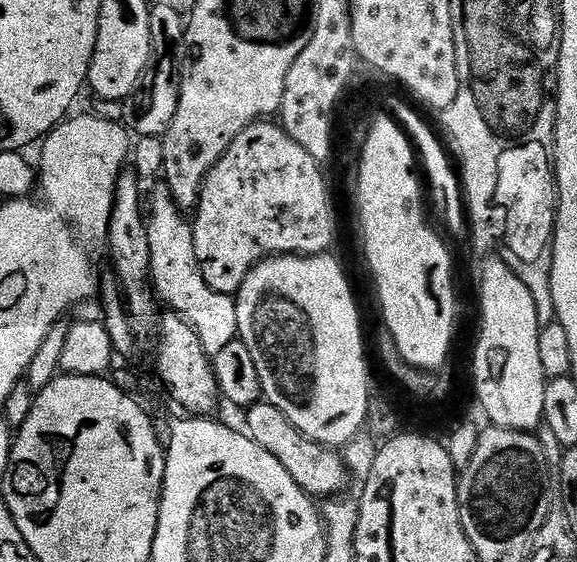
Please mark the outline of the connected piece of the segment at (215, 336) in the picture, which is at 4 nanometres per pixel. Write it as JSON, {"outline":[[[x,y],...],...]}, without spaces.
{"outline":[[[159,188],[159,191],[149,198],[149,217],[146,224],[149,232],[151,281],[158,299],[195,327],[208,357],[216,356],[237,334],[234,297],[213,292],[213,288],[205,284],[205,276],[199,274],[197,266],[192,223],[167,189]]]}

